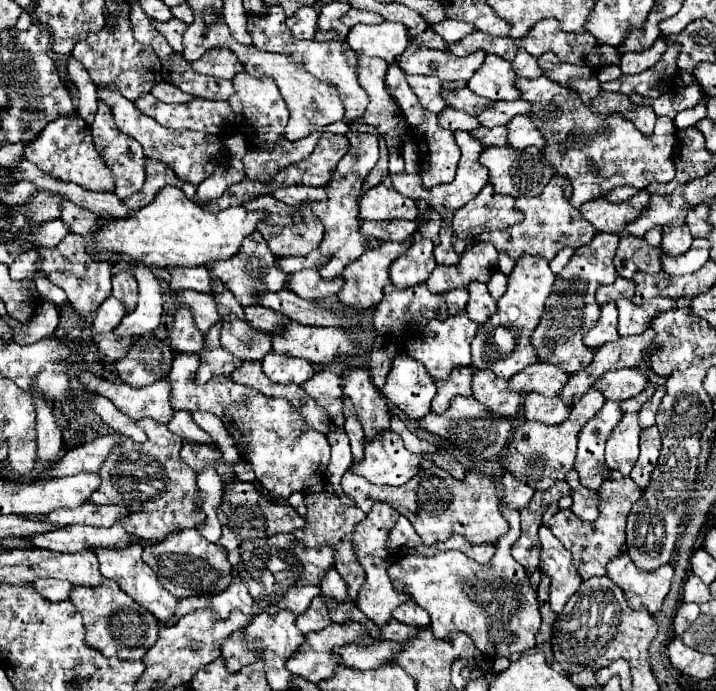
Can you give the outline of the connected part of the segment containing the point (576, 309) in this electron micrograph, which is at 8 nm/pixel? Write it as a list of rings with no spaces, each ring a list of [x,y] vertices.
[[[597,232],[591,240],[591,244],[581,246],[575,250],[569,264],[557,274],[553,292],[557,296],[551,296],[545,302],[545,312],[541,316],[541,322],[533,330],[531,344],[537,348],[539,362],[547,362],[553,366],[563,368],[569,376],[589,366],[593,360],[593,352],[583,344],[583,334],[593,328],[599,320],[599,304],[595,302],[595,290],[603,284],[611,284],[617,278],[613,258],[619,246],[619,234],[615,232]]]

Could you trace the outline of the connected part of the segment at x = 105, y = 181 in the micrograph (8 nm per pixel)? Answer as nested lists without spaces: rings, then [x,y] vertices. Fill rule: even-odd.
[[[77,116],[53,120],[43,130],[43,134],[25,148],[23,156],[29,162],[33,162],[37,168],[41,168],[43,172],[51,174],[55,180],[73,182],[85,190],[95,190],[95,192],[109,192],[115,188],[111,168],[101,160],[99,152],[95,150],[89,126],[85,124],[85,120],[81,120]]]

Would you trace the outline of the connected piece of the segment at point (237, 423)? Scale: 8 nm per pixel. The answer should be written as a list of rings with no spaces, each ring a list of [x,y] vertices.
[[[175,354],[169,372],[173,410],[211,412],[223,420],[235,440],[239,454],[253,464],[257,482],[271,494],[271,498],[287,500],[293,492],[303,492],[321,482],[329,464],[331,446],[325,434],[309,428],[305,420],[291,410],[285,398],[269,398],[261,392],[235,384],[227,376],[217,376],[207,384],[197,384],[195,370],[199,362],[193,354]]]

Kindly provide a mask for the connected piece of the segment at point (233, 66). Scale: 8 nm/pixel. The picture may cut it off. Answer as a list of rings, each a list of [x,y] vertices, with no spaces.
[[[211,48],[199,60],[191,62],[191,66],[201,74],[225,80],[233,80],[233,76],[243,70],[243,64],[229,48]]]

